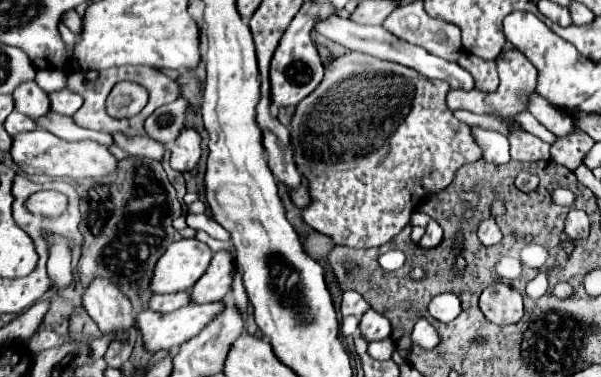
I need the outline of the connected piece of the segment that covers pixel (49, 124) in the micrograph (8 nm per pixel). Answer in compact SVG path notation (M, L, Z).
M49 111L41 117L35 119L37 127L61 137L61 139L67 139L67 141L79 141L79 139L93 139L93 141L99 141L103 145L111 145L113 139L111 135L107 133L101 133L101 131L91 131L91 129L83 129L79 127L71 117L65 117L65 115L59 115L55 111Z

